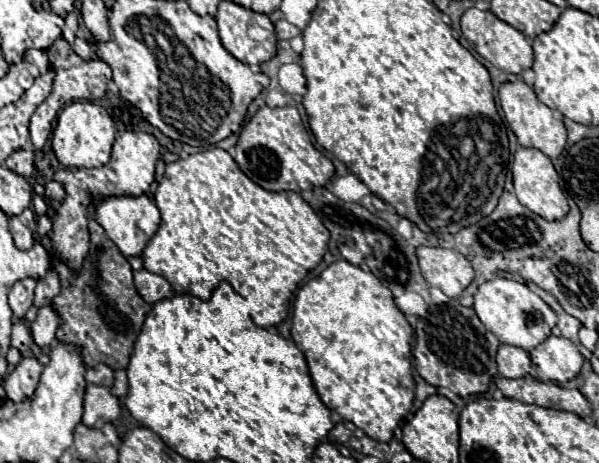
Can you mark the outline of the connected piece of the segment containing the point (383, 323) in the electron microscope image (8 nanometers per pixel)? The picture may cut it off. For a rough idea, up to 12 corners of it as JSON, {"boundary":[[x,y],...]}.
{"boundary":[[339,259],[297,291],[291,337],[321,401],[391,441],[413,329]]}

